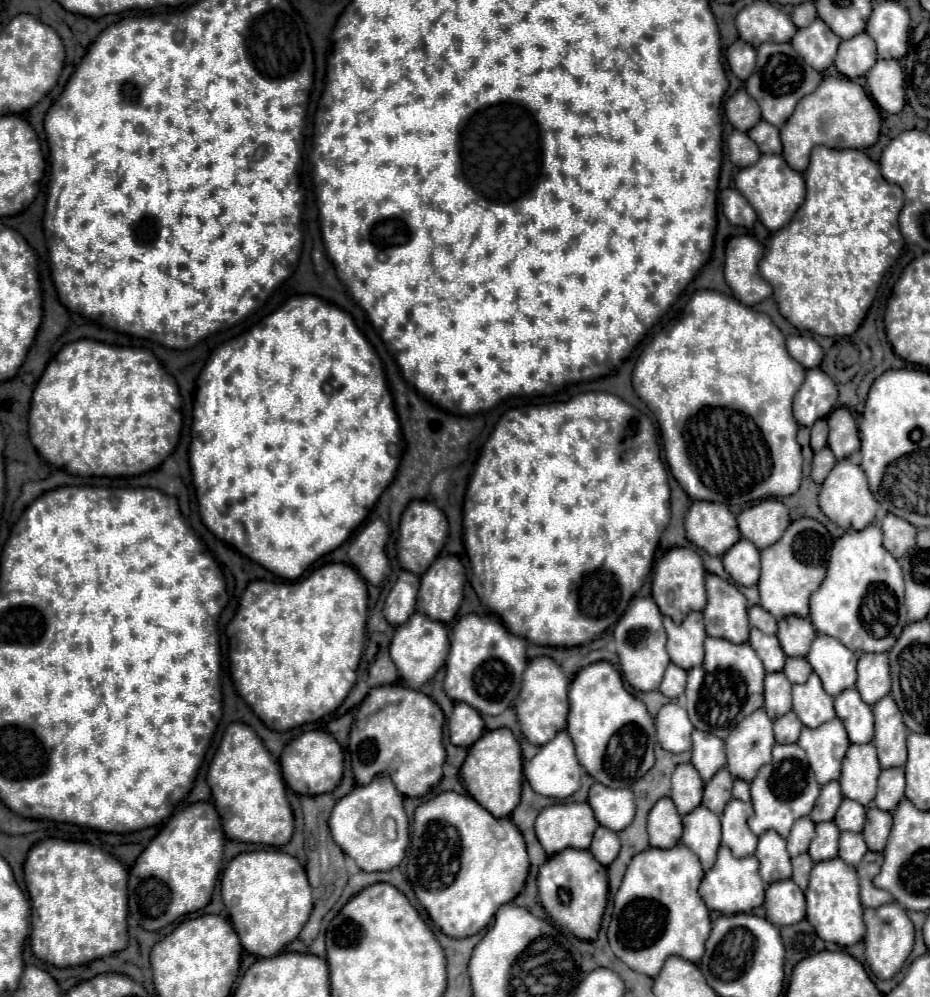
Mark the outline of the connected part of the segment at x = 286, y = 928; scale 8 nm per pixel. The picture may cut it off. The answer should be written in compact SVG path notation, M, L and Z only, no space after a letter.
M278 850L242 852L230 860L222 874L222 900L230 912L230 922L246 952L262 958L276 956L290 944L312 910L312 888L300 862Z

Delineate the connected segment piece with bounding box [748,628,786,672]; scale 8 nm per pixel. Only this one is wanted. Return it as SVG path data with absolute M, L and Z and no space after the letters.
M756 628L750 630L750 646L760 656L766 672L780 672L786 662L786 654L780 648L780 642L776 636L768 636Z

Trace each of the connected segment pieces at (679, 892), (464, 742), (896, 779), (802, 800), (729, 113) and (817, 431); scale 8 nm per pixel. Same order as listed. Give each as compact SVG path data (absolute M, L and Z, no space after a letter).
M684 844L668 850L648 848L632 858L616 892L608 928L610 948L628 968L654 978L668 956L680 956L694 964L702 958L704 942L712 928L708 908L698 896L702 878L700 860Z
M458 702L448 720L448 730L450 742L454 746L470 748L476 742L476 738L482 736L484 724L478 710L472 710L472 706L468 706L466 702Z
M902 768L882 770L878 778L878 792L874 798L874 806L892 812L902 798L904 798L904 770Z
M776 744L772 756L772 764L762 766L756 778L750 782L754 814L748 818L748 826L756 836L764 834L766 830L776 830L782 838L786 838L794 820L810 814L820 790L814 774L810 774L806 754L798 744Z
M740 88L732 98L726 100L724 112L730 124L742 132L748 132L760 120L758 102L752 96L748 96L744 88Z
M820 420L812 426L812 434L810 434L810 446L814 452L822 450L826 446L826 438L828 438L828 426L826 420Z

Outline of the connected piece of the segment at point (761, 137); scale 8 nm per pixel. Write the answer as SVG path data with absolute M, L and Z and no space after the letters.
M760 120L750 132L748 136L758 144L758 148L764 154L780 154L782 152L782 144L780 144L780 136L778 136L778 128Z

